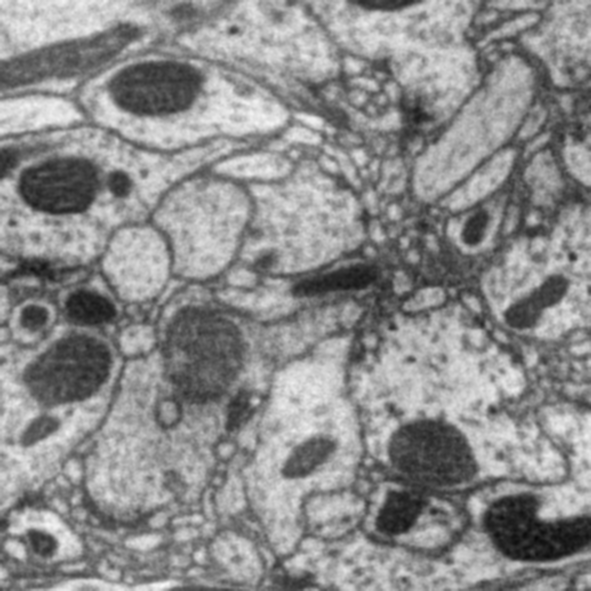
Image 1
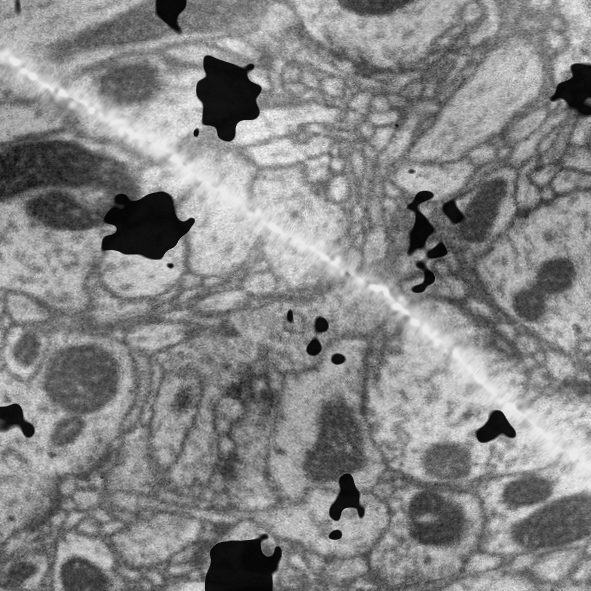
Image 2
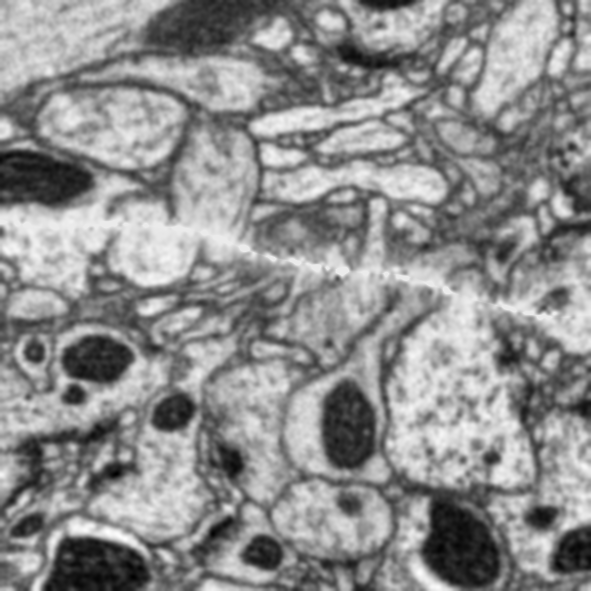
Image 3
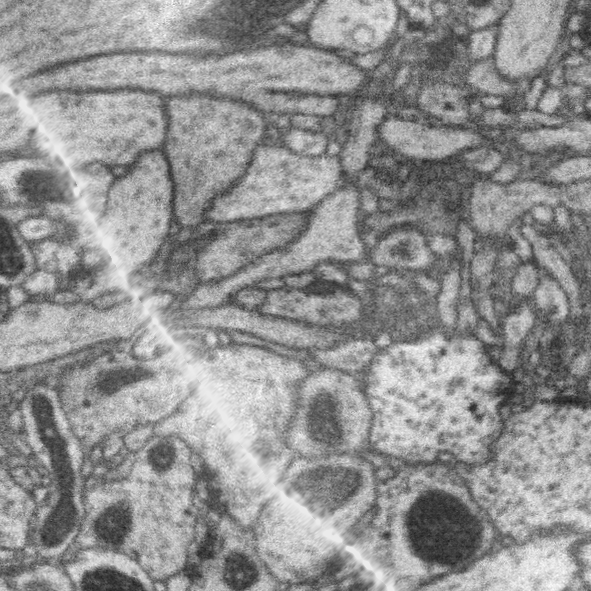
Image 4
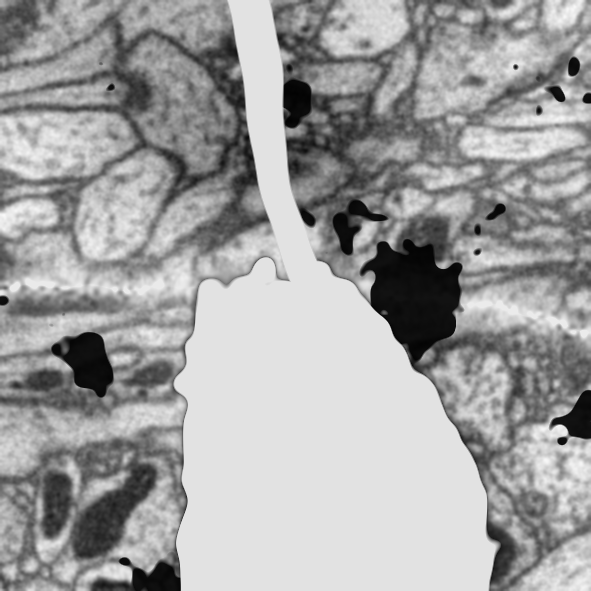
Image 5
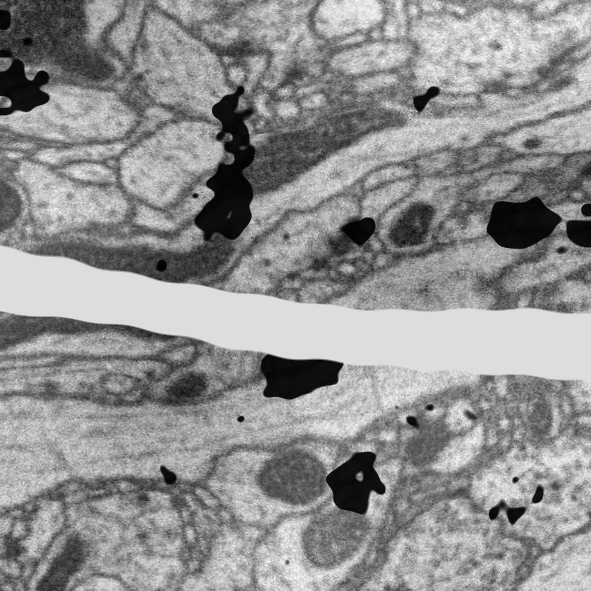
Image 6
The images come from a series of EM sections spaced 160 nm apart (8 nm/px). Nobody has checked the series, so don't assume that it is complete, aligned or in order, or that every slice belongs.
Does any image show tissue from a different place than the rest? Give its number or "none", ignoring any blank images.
none

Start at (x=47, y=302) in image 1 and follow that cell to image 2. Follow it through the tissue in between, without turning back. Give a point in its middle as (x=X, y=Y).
(x=25, y=347)

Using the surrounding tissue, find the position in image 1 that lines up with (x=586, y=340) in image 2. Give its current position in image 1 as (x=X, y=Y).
(x=574, y=349)

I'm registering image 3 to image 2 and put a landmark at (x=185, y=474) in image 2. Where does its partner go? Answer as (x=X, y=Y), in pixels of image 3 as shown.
(x=191, y=459)

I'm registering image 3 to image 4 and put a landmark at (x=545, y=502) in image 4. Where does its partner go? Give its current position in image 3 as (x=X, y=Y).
(x=574, y=533)

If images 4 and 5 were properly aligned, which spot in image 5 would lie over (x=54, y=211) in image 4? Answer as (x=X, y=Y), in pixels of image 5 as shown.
(x=5, y=202)

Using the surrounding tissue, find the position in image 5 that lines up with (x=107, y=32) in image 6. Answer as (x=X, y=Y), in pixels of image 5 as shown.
(x=81, y=50)

